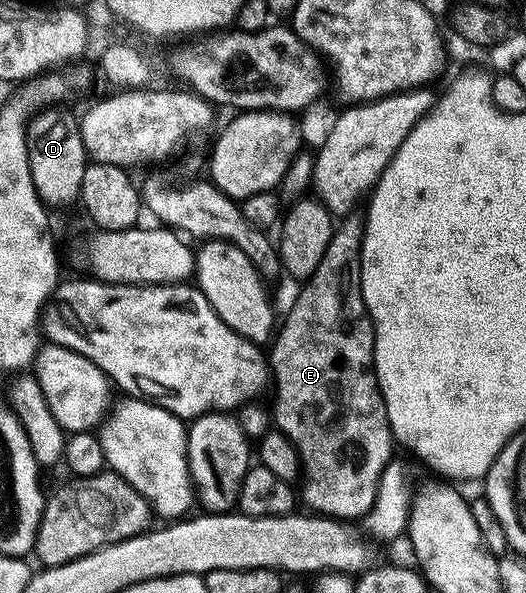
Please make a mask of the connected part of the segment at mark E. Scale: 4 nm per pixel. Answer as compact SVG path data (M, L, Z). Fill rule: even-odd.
M352 211L342 218L343 221L334 226L329 239L329 247L325 247L325 255L321 255L321 263L317 263L317 271L302 282L299 294L295 297L295 302L291 305L291 310L287 313L287 318L282 318L269 348L269 373L273 378L273 389L275 385L275 405L273 404L273 425L278 432L283 433L295 445L295 450L299 453L301 462L301 501L308 505L308 510L319 515L326 515L336 519L362 519L367 516L374 505L374 499L378 491L378 483L388 464L393 460L391 445L393 438L389 427L389 415L385 411L385 399L379 390L377 375L375 374L375 332L371 317L367 314L365 299L361 291L361 247L363 246L363 222L362 216L358 217L358 212Z

